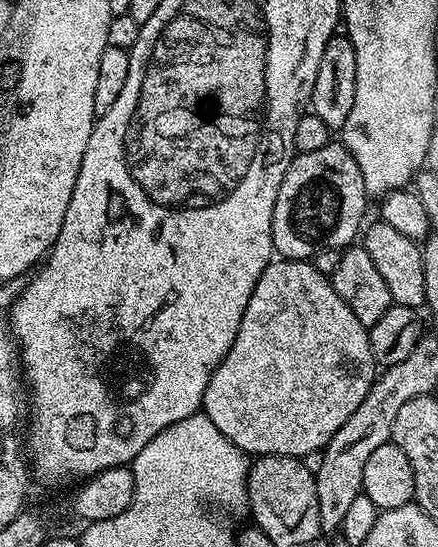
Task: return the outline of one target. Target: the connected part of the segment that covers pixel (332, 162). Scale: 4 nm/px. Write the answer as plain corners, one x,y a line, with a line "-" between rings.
342,142
326,144
321,146
321,150
298,153
295,159
291,161
289,170
285,170
285,178
281,178
281,190
277,190
277,202
273,206
273,218
271,219
271,247
282,259
305,261
310,261
321,250
329,250
330,248
346,249
354,241
351,239
354,236
356,239
364,227
365,219
363,220
363,215
367,212
367,203
369,203
369,197
365,190
365,178
361,178
361,166
357,166
357,158
353,158
351,151

